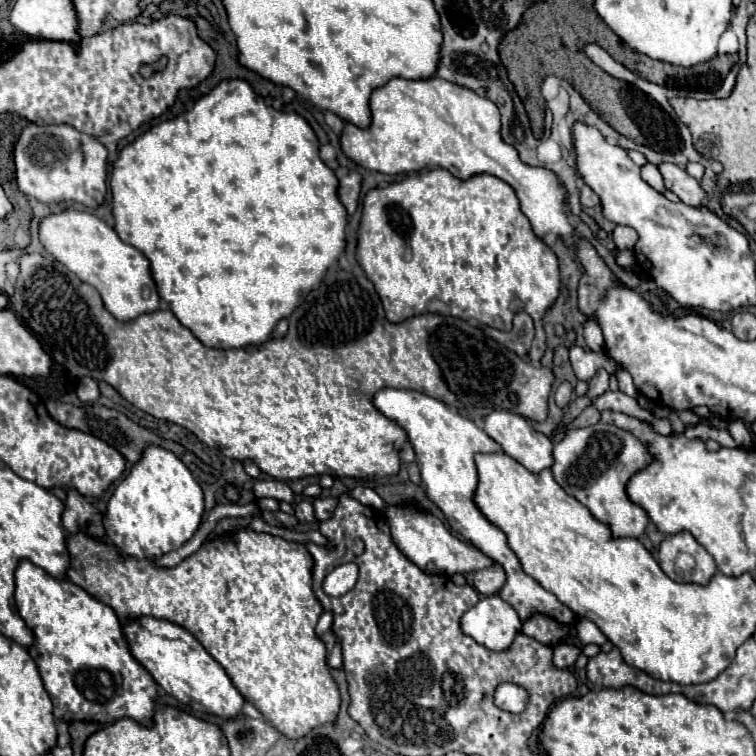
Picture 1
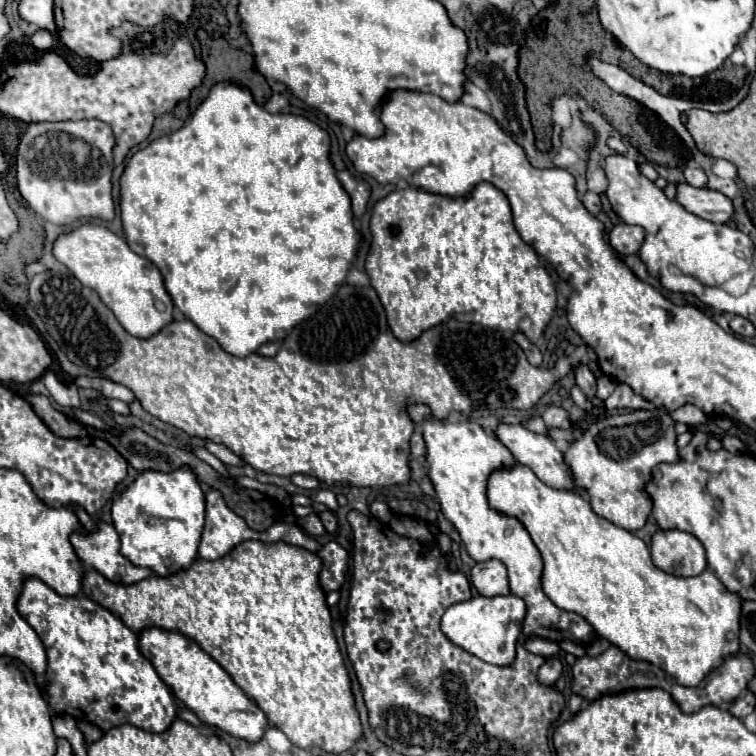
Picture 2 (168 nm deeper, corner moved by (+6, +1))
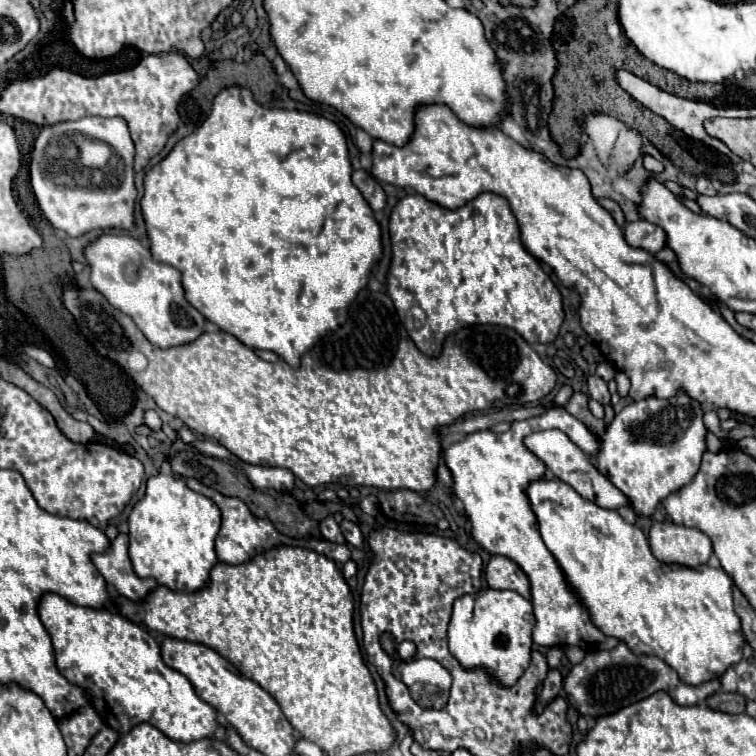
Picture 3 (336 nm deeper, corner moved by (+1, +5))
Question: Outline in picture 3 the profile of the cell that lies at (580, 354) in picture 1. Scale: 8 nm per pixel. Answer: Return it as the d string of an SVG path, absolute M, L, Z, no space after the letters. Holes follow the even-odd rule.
M589 375L587 377L587 387L589 387L589 397L599 401L601 405L609 403L611 397L609 397L609 391L607 391L607 383L599 375Z

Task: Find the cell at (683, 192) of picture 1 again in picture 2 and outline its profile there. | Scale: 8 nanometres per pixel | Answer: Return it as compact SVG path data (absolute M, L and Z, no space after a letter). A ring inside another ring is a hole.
M684 183L684 185L678 185L678 203L686 211L702 219L708 219L712 223L732 223L734 205L720 191L710 191L706 187L696 189Z

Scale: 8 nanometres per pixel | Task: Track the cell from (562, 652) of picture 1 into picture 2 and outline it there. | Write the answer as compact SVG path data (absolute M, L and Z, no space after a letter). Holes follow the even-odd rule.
M550 657L550 659L546 659L546 663L540 667L538 679L540 679L540 683L544 683L544 685L554 685L556 679L560 677L560 673L562 673L562 663L560 663L556 657Z

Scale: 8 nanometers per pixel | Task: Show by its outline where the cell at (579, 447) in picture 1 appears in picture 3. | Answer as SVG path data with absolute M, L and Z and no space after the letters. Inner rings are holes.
M685 393L675 399L649 397L635 401L617 413L599 437L595 467L629 499L629 507L637 515L651 517L669 493L689 483L697 473L701 455L707 449L705 431L701 405Z

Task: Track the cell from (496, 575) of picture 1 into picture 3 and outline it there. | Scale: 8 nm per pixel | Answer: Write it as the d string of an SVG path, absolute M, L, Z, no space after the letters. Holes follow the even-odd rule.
M493 555L485 567L485 579L491 589L509 589L525 599L529 599L529 579L527 575L507 557Z

